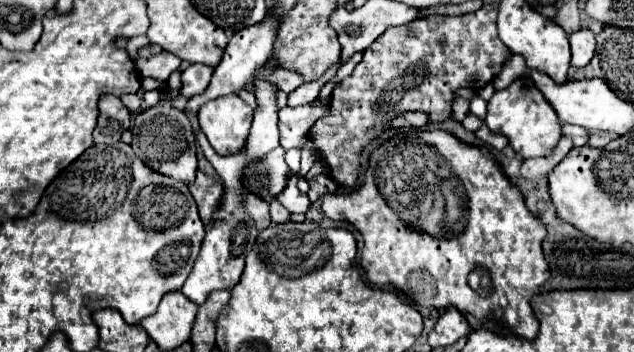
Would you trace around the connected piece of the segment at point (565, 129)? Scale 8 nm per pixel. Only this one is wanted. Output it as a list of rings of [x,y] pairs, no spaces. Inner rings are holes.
[[[562,124],[562,136],[568,136],[574,146],[584,146],[588,140],[588,132],[582,126],[570,126],[570,124]]]

